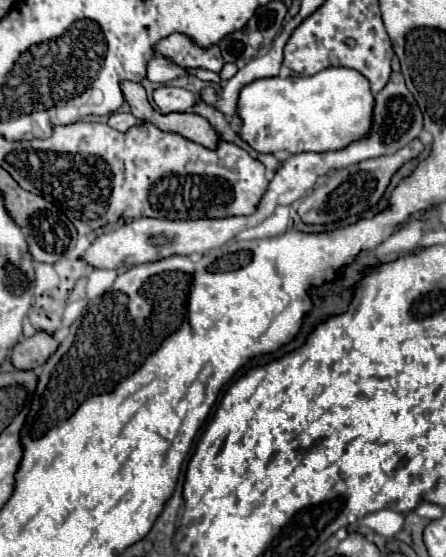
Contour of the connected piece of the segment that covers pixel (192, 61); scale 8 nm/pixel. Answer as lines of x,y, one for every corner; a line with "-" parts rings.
172,34
164,40
160,40
160,44
156,46
156,52
160,52
164,58
172,60
174,64
178,64
182,68
204,68
204,70
220,74
220,70
224,66
218,46
202,50
202,48
194,46
182,34

